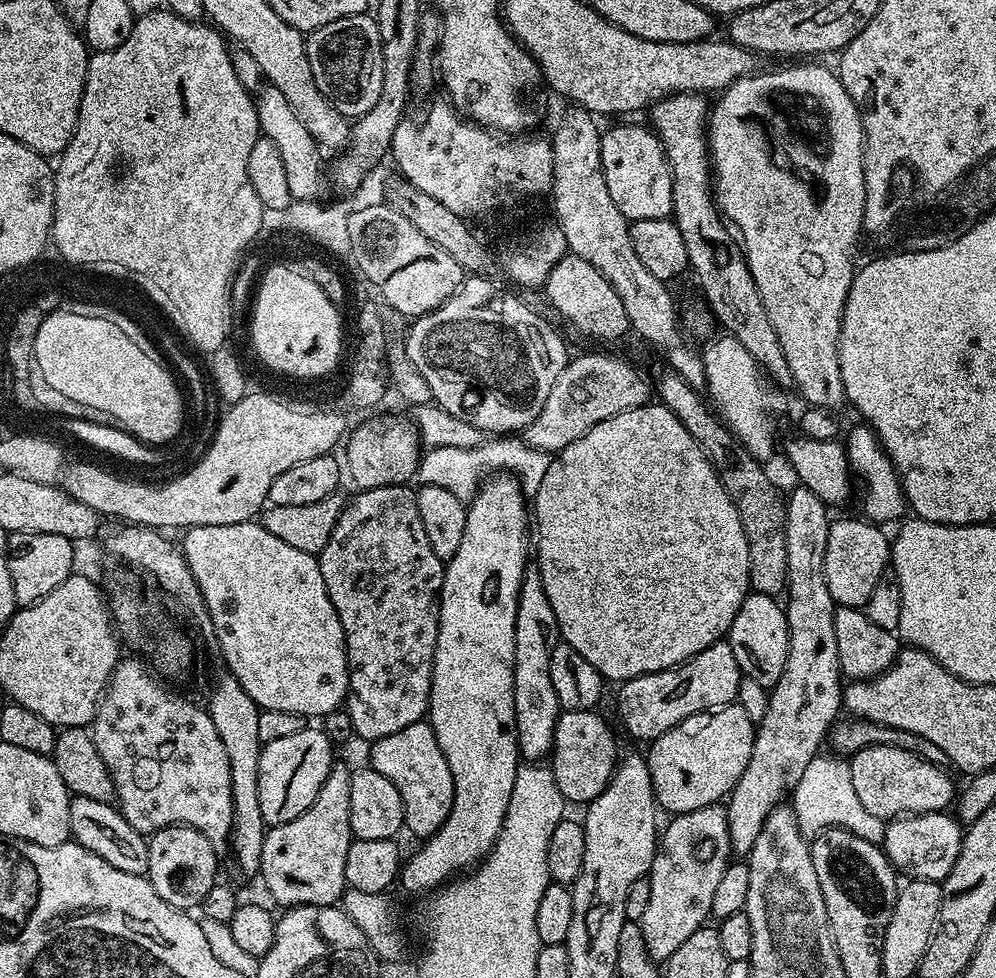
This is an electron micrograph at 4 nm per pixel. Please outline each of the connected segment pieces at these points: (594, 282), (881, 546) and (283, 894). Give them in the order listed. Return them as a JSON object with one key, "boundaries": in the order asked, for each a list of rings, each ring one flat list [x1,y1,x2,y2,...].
{"boundaries":[[[564,255,554,270,550,270,542,292,548,295,553,310,570,327,577,328,582,335,592,340,616,340,619,336,629,335,630,325,626,318,626,306,622,306,622,298,618,298,614,286,602,278,600,271,582,258]],[[867,518,860,520,836,520,833,519,828,526,828,537,826,538,826,582,830,586,832,600,841,608,863,609,864,603,874,594,874,586,885,575,890,564,890,536,884,533,879,523]],[[334,766,322,782,322,790,318,790,318,798,298,818,285,824,269,827,262,842,262,858,260,859,259,879,264,879,268,892,283,906,309,904,322,906,335,905,346,891,346,850,350,850,353,842,352,827,350,826,350,782,353,769]]]}

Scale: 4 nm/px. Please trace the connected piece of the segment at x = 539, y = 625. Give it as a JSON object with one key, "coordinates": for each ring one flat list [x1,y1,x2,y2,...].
{"coordinates":[[534,566,524,569,522,586,518,590,518,614,514,618,514,710,516,711,516,744,521,757,528,762,540,762,551,753,556,723,561,714,558,694,550,683,550,654,558,618,546,598,540,572]]}

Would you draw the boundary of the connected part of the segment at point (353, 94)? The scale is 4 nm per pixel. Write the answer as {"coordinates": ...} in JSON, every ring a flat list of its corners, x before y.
{"coordinates":[[371,15,347,16,338,18,338,22,326,22,326,26,307,33,304,49,310,58,310,70,314,70,314,82,318,90,322,90,324,97,343,116,365,116,374,106,374,102,378,102,378,94,382,94,382,42,376,21]]}

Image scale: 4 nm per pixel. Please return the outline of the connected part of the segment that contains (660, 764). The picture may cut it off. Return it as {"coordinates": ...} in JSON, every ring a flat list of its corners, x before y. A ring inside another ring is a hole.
{"coordinates":[[733,702,717,708,707,713,700,722,696,725,695,719,682,721,651,741,649,748,652,749,646,752,656,803,668,814,719,805,731,793,738,778,742,778,750,762,756,725,740,704]]}

